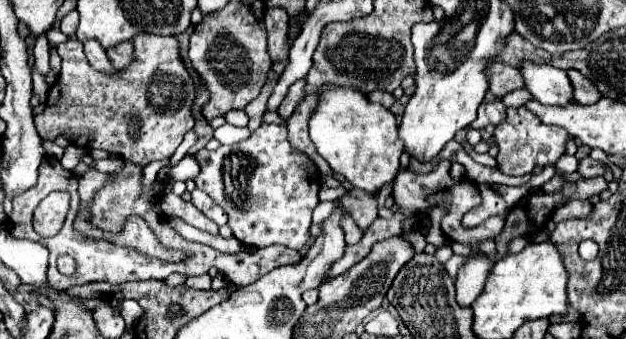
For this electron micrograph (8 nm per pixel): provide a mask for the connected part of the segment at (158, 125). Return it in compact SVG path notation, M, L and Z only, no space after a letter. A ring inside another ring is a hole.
M138 33L132 45L132 63L112 75L90 67L80 41L62 43L62 69L56 81L58 97L42 113L34 115L38 135L46 141L62 135L86 151L104 149L130 163L170 159L182 137L194 127L190 113L194 101L192 77L180 59L176 37ZM172 99L180 99L180 103L172 105Z

